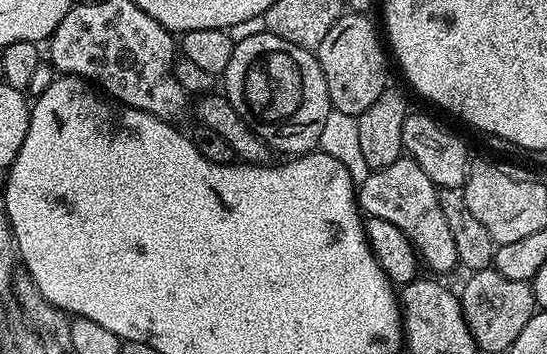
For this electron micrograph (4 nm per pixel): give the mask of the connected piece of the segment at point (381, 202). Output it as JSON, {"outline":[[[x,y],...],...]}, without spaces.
{"outline":[[[402,155],[398,161],[387,167],[370,172],[365,182],[356,190],[357,204],[362,214],[375,219],[387,219],[387,223],[395,223],[403,235],[417,250],[420,264],[430,269],[433,275],[449,273],[458,268],[455,239],[451,239],[451,227],[447,227],[447,218],[443,215],[443,207],[439,203],[439,189],[434,185],[427,171],[419,167],[413,158]]]}

